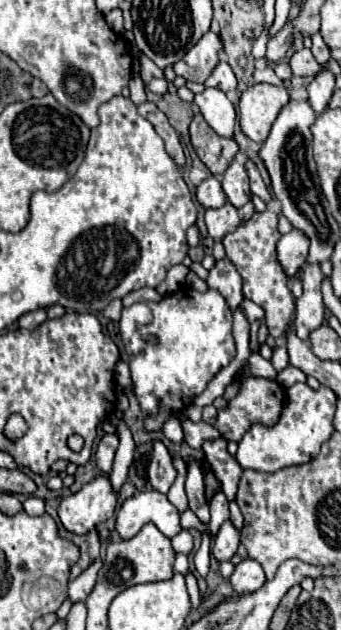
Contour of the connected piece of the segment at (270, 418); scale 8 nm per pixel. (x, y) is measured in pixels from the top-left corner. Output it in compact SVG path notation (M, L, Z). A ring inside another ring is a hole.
M247 377L239 387L237 397L231 399L229 405L223 411L219 411L215 427L223 435L223 439L239 443L241 437L245 435L245 431L249 431L249 427L253 423L273 427L277 423L279 415L281 415L283 403L285 403L285 389L277 381L267 381L267 379L261 379L261 377Z

